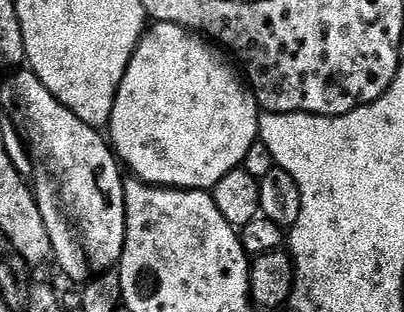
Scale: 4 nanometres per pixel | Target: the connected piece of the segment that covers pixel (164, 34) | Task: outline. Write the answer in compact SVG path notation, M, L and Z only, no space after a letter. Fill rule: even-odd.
M155 22L143 30L142 38L138 40L138 47L134 50L134 56L130 59L130 63L122 75L122 80L119 81L115 90L114 108L110 110L108 124L108 139L116 152L117 158L125 166L127 163L134 170L131 172L143 183L171 189L212 189L220 181L220 177L224 177L228 172L235 170L245 160L248 149L258 139L259 112L256 110L239 72L233 66L230 68L217 53L219 54L205 38L199 37L195 32L188 31L185 27L175 23Z

